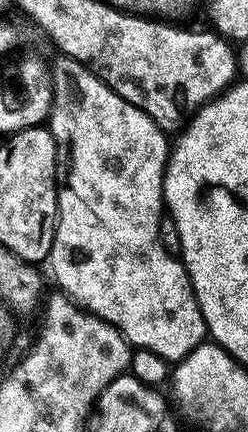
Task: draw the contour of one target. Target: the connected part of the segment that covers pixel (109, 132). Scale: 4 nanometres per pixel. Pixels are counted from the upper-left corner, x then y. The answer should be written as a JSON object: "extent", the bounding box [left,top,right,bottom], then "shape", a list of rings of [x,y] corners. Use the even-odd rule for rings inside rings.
{"extent":[46,55,208,363],"shape":[[[56,55],[52,61],[52,66],[47,66],[46,72],[48,80],[52,83],[52,111],[48,115],[47,128],[52,130],[52,138],[56,144],[56,230],[54,231],[54,243],[48,253],[47,264],[52,265],[52,273],[56,276],[56,281],[61,290],[67,293],[81,309],[101,317],[106,323],[110,323],[118,330],[129,345],[148,351],[154,351],[167,363],[179,363],[183,357],[190,355],[199,345],[205,344],[208,328],[202,319],[202,311],[198,307],[198,299],[192,290],[192,284],[188,278],[188,272],[184,270],[184,263],[180,257],[171,257],[162,247],[160,238],[160,218],[165,216],[164,208],[164,168],[168,165],[168,155],[170,152],[170,141],[165,130],[158,128],[154,119],[146,115],[134,103],[126,103],[122,95],[110,91],[102,79],[98,79],[90,70],[78,63],[72,57]]]}

